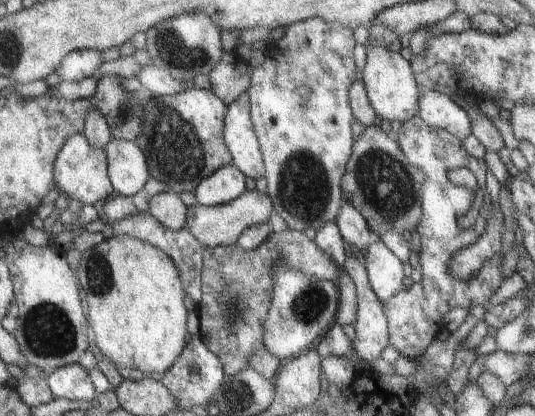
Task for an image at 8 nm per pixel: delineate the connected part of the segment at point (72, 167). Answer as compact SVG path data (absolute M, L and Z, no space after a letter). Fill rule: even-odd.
M83 133L74 134L66 141L66 146L58 156L56 170L58 189L85 205L94 205L96 202L106 200L112 194L111 179L106 176L106 153L106 150L91 144Z

